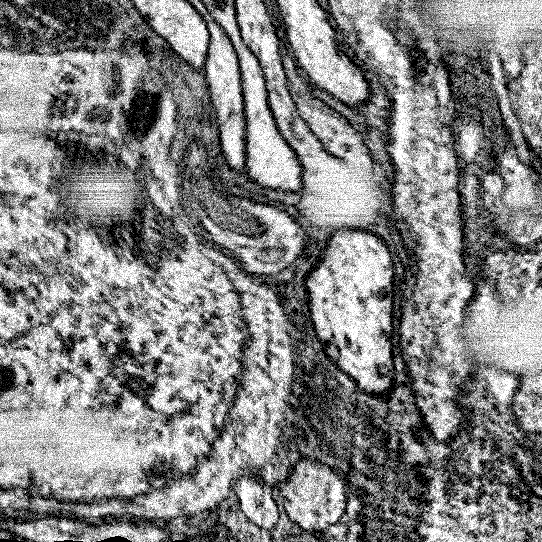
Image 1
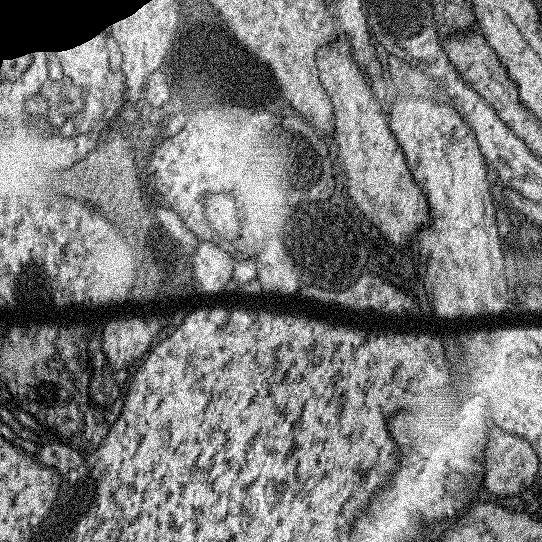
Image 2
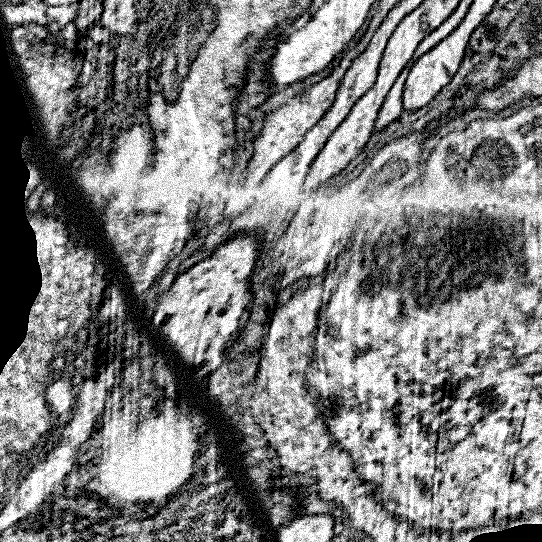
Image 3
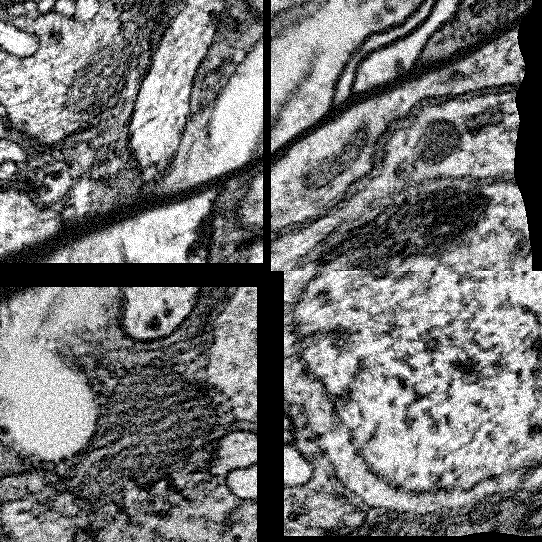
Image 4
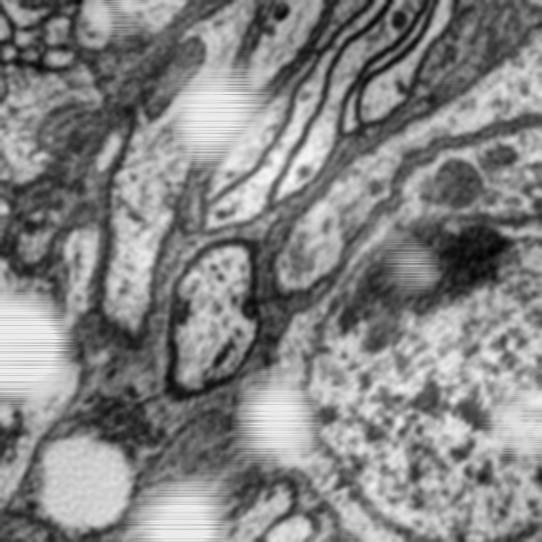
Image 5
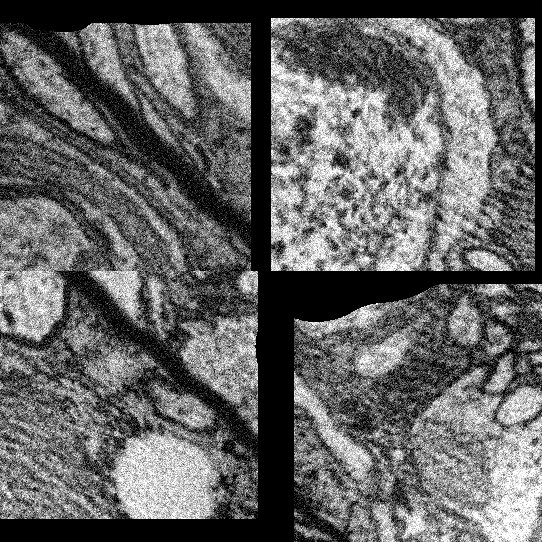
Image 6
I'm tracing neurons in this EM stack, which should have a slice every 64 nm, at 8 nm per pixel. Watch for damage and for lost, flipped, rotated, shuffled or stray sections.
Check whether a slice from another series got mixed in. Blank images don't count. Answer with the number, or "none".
2

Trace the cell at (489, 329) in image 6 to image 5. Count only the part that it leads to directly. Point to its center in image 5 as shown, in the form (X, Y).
(57, 30)

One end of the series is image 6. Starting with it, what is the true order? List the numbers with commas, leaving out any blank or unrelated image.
6, 4, 5, 3, 1

